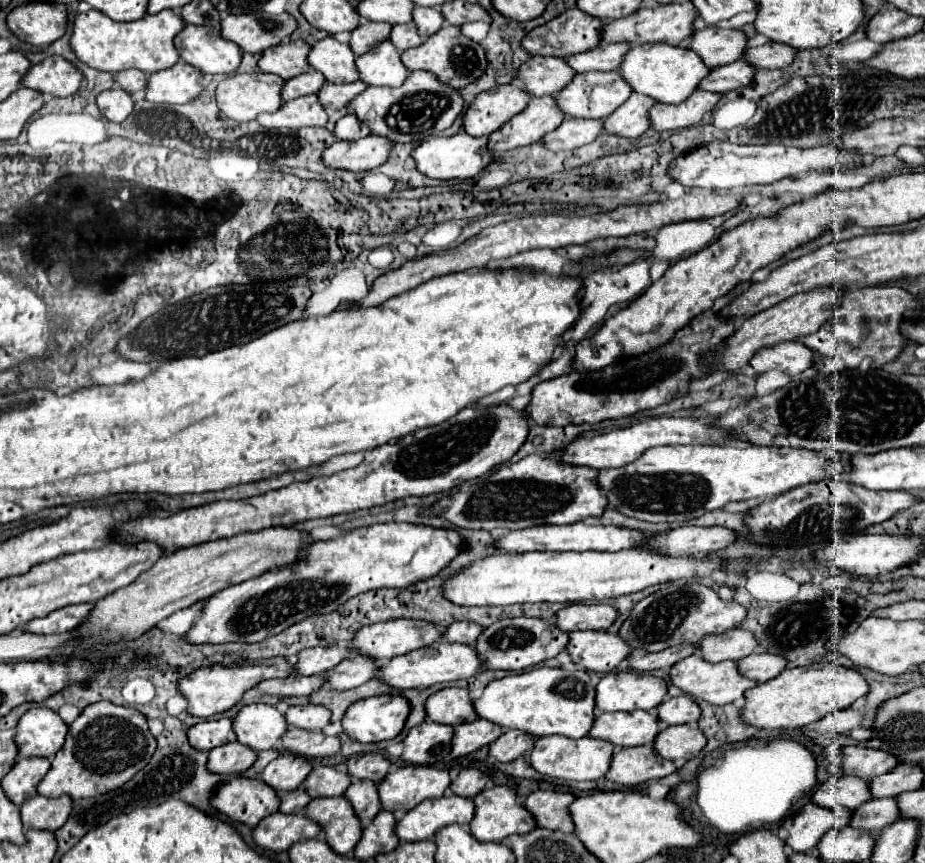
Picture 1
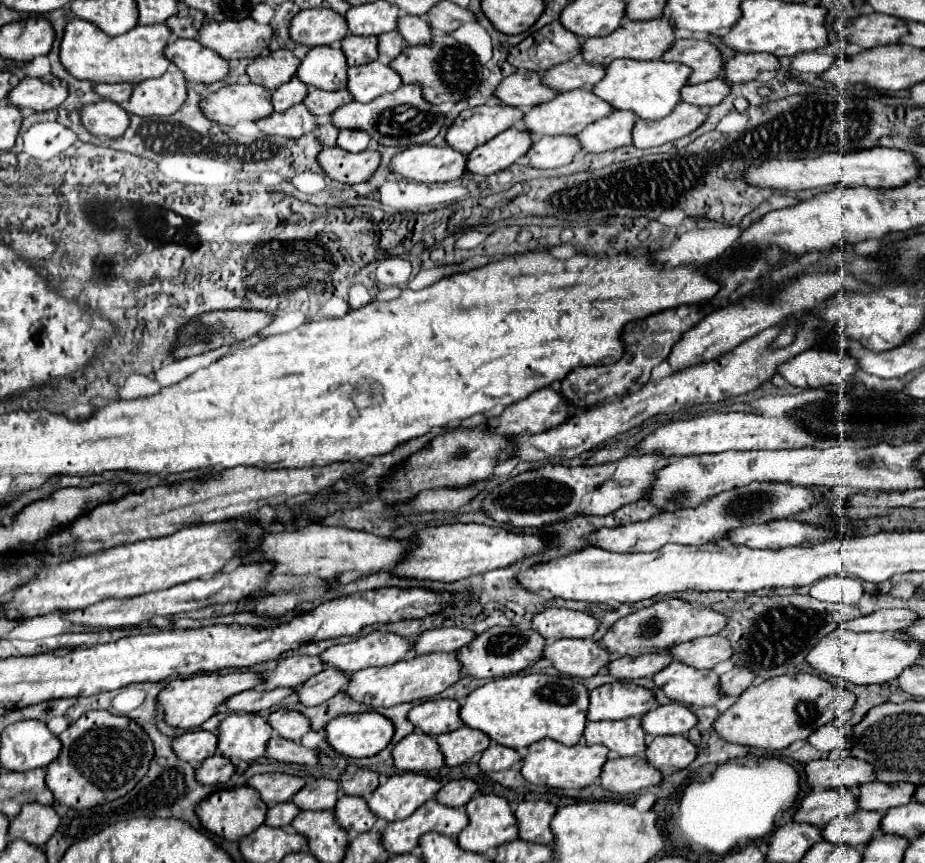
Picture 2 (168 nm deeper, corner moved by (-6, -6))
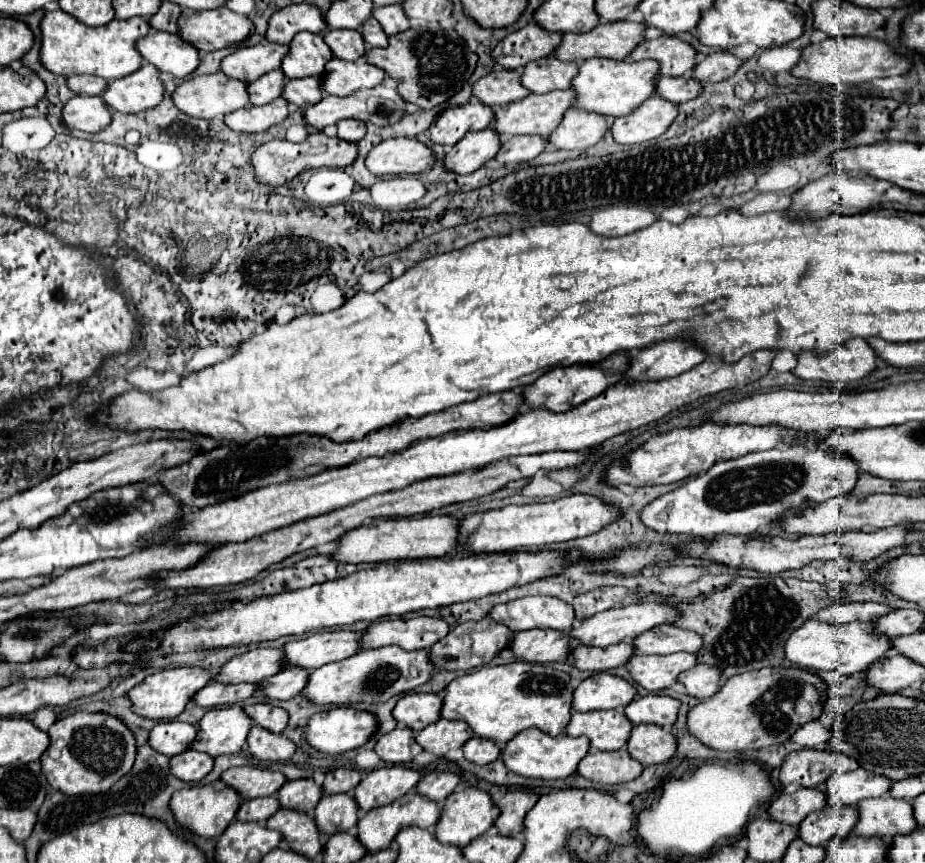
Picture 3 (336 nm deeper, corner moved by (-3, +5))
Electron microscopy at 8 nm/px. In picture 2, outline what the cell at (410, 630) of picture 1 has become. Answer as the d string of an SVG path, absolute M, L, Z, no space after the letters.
M372 631L346 645L332 645L318 657L328 667L334 667L342 673L352 673L364 667L382 667L406 659L410 647L410 639L398 637L394 633Z

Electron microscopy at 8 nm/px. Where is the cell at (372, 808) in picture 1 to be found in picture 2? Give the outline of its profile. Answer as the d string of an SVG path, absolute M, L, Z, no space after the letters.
M342 795L336 803L334 809L334 817L338 821L338 825L348 831L350 835L358 835L358 833L366 833L374 827L376 823L376 815L372 815L372 811L368 809L366 801L360 797L352 797L352 795Z

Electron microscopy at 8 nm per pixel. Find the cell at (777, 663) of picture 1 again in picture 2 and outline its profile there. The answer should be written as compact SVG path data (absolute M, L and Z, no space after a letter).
M734 667L732 671L720 675L718 687L722 691L722 695L728 697L738 697L740 693L744 693L748 689L750 683L756 681L756 675L752 675L752 671L744 671L744 667Z

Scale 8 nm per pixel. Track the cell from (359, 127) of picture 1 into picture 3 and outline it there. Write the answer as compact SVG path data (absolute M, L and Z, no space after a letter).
M341 120L337 122L337 128L339 128L339 138L345 140L345 138L363 138L365 136L365 124L359 122L359 120Z

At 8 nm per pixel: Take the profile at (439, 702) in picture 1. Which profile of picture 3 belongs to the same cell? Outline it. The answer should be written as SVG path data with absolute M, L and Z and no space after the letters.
M405 694L393 708L393 716L399 724L405 724L413 732L423 730L441 716L441 696L439 694Z

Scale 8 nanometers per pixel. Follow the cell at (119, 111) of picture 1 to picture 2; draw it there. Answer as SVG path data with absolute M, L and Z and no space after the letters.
M98 101L80 109L80 121L94 137L116 139L126 131L130 115L116 103Z

